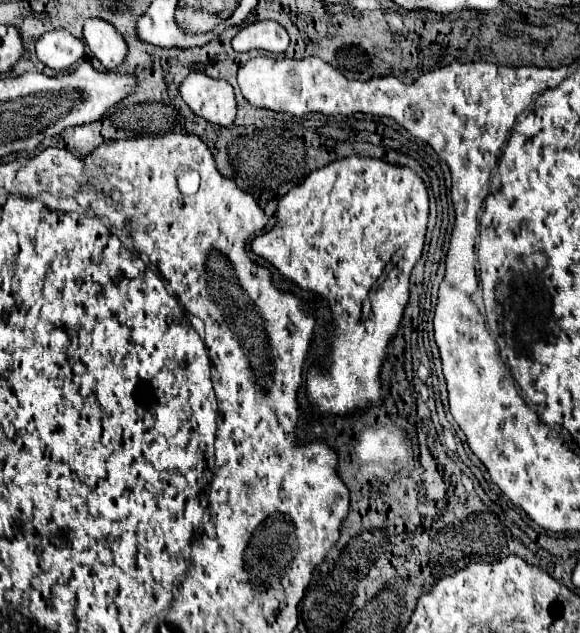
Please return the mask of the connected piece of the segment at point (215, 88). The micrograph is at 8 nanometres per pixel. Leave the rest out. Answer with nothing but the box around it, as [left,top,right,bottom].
[179,73,237,125]

